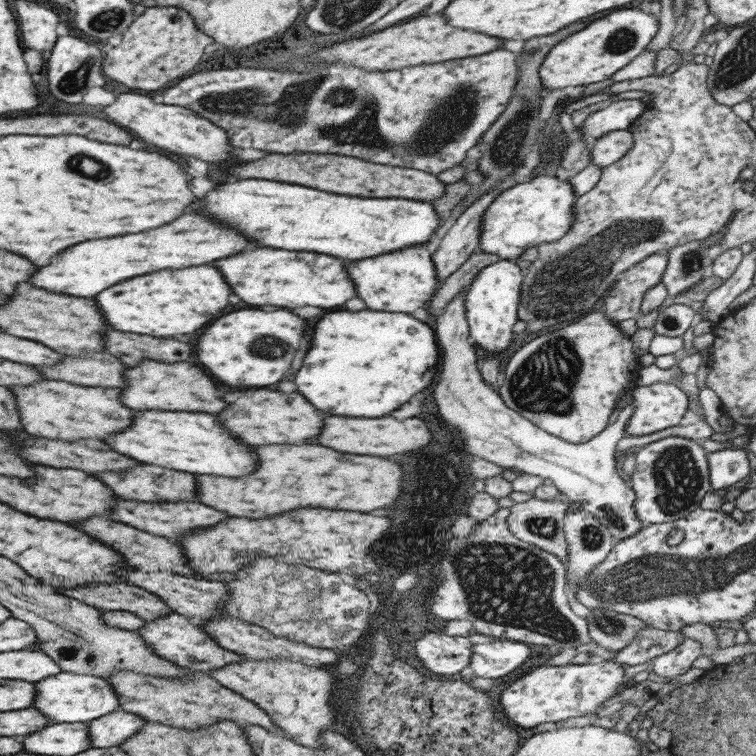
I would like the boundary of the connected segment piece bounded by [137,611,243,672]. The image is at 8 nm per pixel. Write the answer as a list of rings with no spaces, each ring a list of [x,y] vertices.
[[[172,611],[155,621],[143,622],[143,627],[139,628],[137,632],[146,642],[146,645],[153,649],[154,653],[187,669],[208,672],[214,668],[221,668],[226,664],[233,664],[243,659],[239,653],[231,652],[217,644],[217,641],[214,641],[209,633],[199,628],[197,622],[192,622],[186,616],[181,616]]]

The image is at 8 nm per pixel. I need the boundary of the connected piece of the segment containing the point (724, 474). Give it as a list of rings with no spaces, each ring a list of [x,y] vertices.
[[[727,448],[706,453],[708,480],[711,490],[723,491],[749,475],[749,460],[743,449]]]

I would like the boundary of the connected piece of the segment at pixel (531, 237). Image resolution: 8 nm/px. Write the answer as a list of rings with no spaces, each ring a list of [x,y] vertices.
[[[535,173],[528,182],[515,183],[500,192],[484,212],[477,249],[514,262],[526,248],[559,240],[574,221],[576,197],[568,181],[558,180],[555,176]]]

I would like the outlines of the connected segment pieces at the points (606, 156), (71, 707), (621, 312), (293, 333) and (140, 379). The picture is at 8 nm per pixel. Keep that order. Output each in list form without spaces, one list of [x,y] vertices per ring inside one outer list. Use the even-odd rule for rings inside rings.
[[[627,129],[610,130],[603,136],[596,138],[590,154],[590,164],[599,168],[609,166],[630,150],[632,146],[632,134]]]
[[[59,671],[55,676],[33,682],[37,689],[33,707],[51,723],[89,722],[118,708],[118,698],[112,686],[103,678]]]
[[[667,252],[650,254],[622,272],[623,278],[616,280],[602,303],[610,321],[617,323],[639,316],[643,293],[660,282],[666,255]]]
[[[237,310],[219,316],[209,324],[195,348],[199,364],[227,386],[269,386],[277,384],[289,370],[293,354],[299,348],[307,322],[287,310]],[[267,336],[267,342],[265,342]]]
[[[145,360],[135,368],[123,371],[129,384],[119,389],[119,402],[133,410],[169,410],[169,412],[207,412],[217,414],[225,410],[227,402],[223,402],[221,394],[217,392],[217,384],[205,376],[199,368],[177,362],[177,364],[161,364],[153,360]]]

